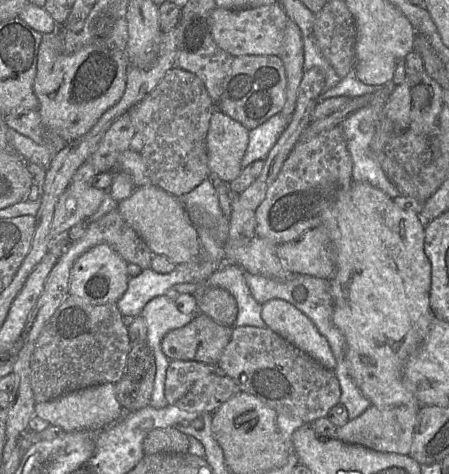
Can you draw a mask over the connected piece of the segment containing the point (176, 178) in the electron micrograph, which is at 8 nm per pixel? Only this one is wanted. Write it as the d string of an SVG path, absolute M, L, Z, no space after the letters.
M172 67L158 85L128 112L144 144L140 152L152 184L180 198L210 174L207 132L216 104L196 74Z

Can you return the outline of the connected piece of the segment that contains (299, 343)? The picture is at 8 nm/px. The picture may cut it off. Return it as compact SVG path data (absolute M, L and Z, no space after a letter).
M271 299L262 305L261 317L266 327L294 345L300 351L333 371L336 360L324 336L313 322L297 308L281 299Z

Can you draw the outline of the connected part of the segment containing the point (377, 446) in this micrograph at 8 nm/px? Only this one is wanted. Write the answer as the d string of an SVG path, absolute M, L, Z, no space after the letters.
M370 405L361 415L336 428L336 439L349 444L357 444L378 452L408 455L413 442L413 433L419 405L403 405L379 408Z

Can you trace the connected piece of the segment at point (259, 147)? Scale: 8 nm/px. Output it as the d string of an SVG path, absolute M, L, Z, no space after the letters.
M279 112L260 126L249 130L249 142L242 158L241 167L245 168L254 161L264 161L267 154L284 132L291 116Z

